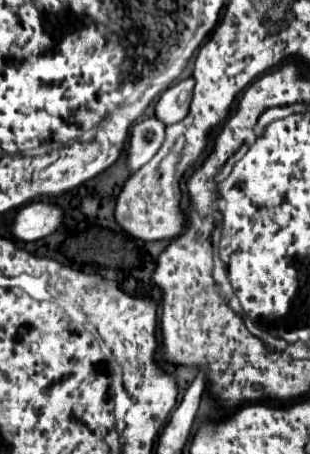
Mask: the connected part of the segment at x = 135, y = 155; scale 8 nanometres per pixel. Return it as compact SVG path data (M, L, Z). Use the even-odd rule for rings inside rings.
M155 117L139 121L131 131L131 139L127 147L129 173L141 169L159 151L163 139L165 139L165 125L161 121L157 121Z

